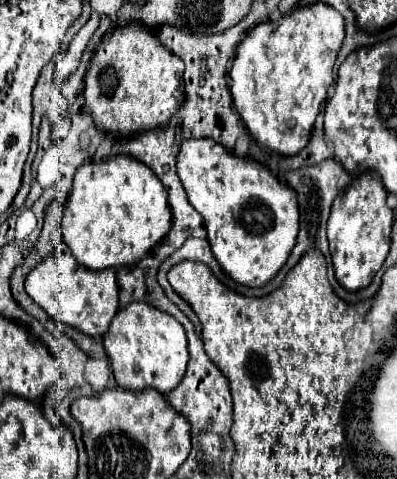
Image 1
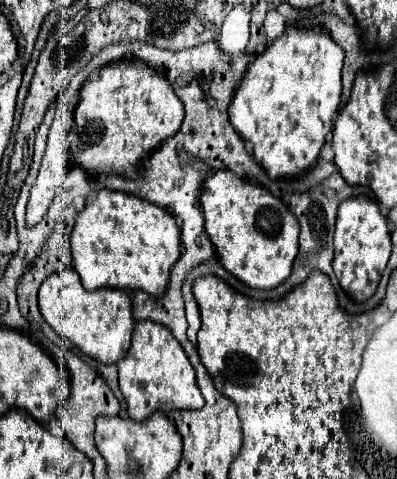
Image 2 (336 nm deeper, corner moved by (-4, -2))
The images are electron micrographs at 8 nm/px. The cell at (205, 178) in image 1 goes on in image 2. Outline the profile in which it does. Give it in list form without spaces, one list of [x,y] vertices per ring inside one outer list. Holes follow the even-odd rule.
[[[218,170],[204,180],[200,204],[216,256],[230,274],[250,288],[262,290],[276,288],[290,276],[292,262],[298,254],[300,228],[290,208],[272,196],[268,188],[240,178],[230,170]]]

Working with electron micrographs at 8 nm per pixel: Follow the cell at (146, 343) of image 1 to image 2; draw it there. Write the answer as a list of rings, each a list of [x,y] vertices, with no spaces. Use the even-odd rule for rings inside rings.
[[[138,320],[134,324],[134,340],[128,354],[118,360],[118,378],[120,390],[128,404],[128,414],[134,420],[142,420],[150,416],[150,412],[170,412],[176,408],[194,410],[204,406],[204,398],[200,394],[196,372],[182,350],[180,342],[170,334],[170,328],[152,322]]]

